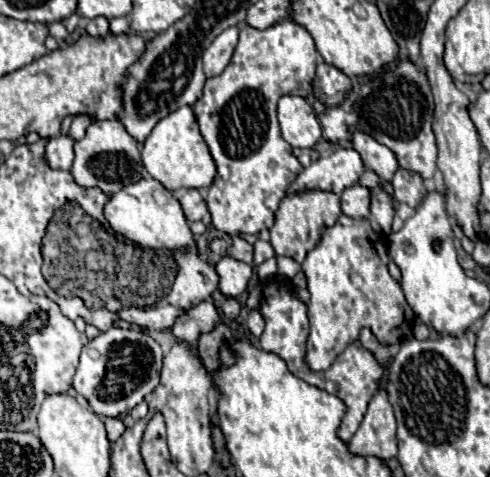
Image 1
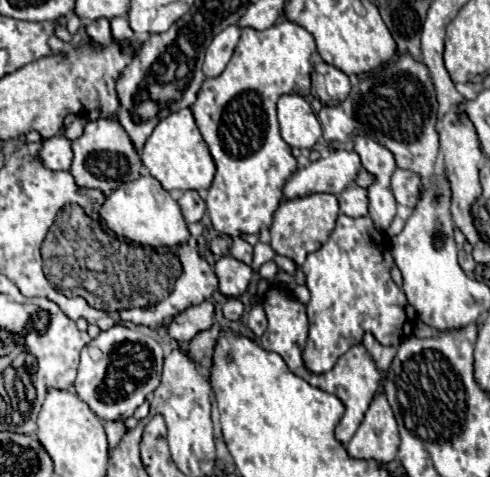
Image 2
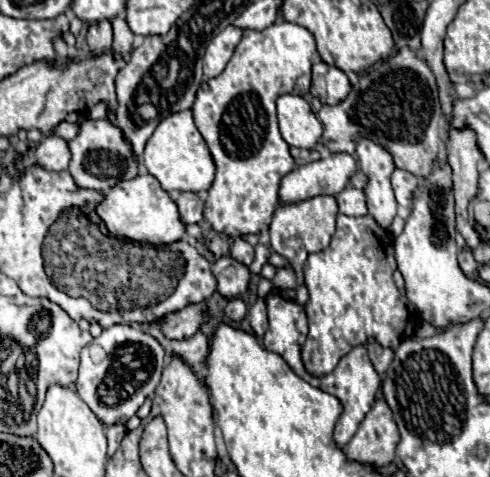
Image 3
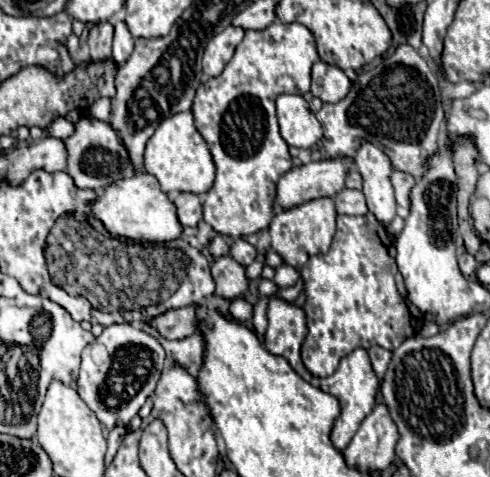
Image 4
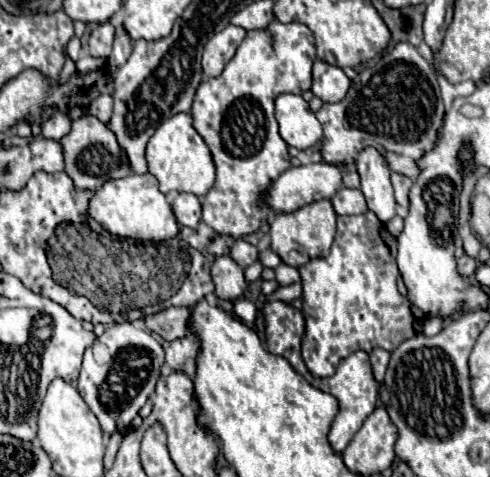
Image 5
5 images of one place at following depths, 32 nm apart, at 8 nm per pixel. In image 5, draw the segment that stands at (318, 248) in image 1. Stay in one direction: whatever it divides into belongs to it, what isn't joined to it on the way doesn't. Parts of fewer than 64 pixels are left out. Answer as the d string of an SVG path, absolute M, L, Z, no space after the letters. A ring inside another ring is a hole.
M372 212L338 216L338 232L330 254L312 258L300 268L302 312L306 318L302 358L312 376L332 376L338 360L356 350L370 352L378 346L392 352L402 340L416 336L410 302L396 288L398 266L394 252L396 240Z

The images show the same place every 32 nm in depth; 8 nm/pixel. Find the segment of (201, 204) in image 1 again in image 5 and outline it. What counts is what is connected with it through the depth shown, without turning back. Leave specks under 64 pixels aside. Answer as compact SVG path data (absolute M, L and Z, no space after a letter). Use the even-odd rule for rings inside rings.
M178 194L178 196L174 198L174 202L172 202L172 208L174 208L176 220L178 220L182 226L196 228L196 224L198 224L200 218L202 218L200 200L198 200L194 194Z

